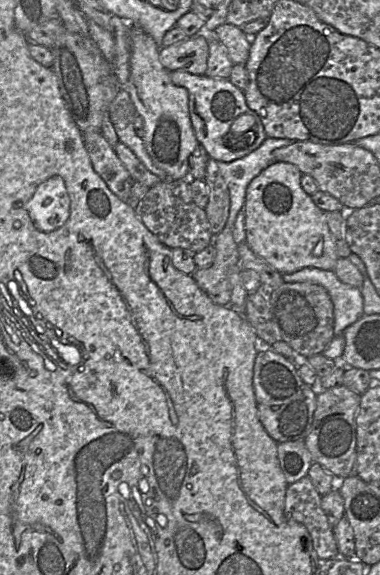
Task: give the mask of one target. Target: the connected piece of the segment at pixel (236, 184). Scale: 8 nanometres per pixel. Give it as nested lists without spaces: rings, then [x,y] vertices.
[[[267,137],[257,149],[243,158],[231,162],[217,161],[230,194],[229,216],[225,227],[234,227],[238,212],[244,207],[249,183],[264,169],[276,163],[273,151],[293,142],[295,141]]]

